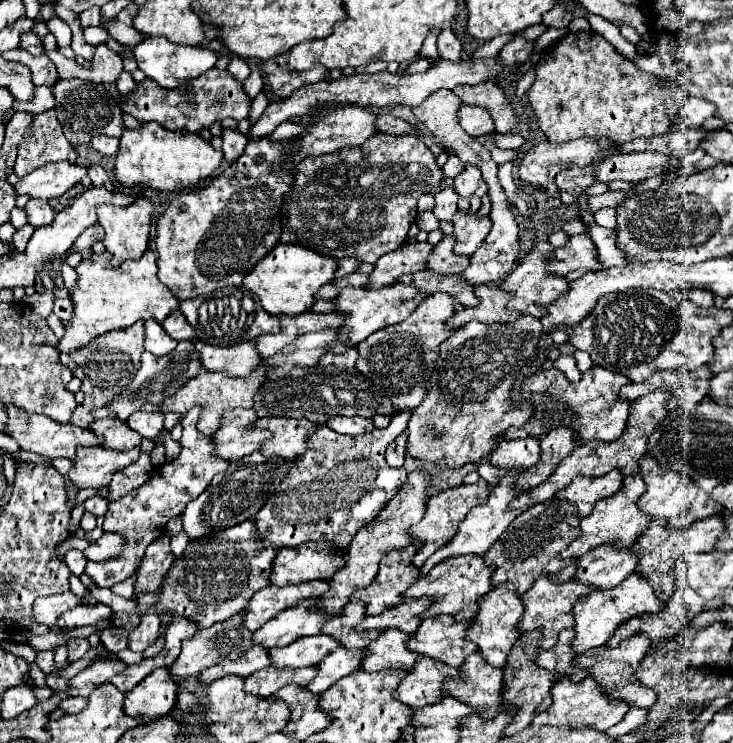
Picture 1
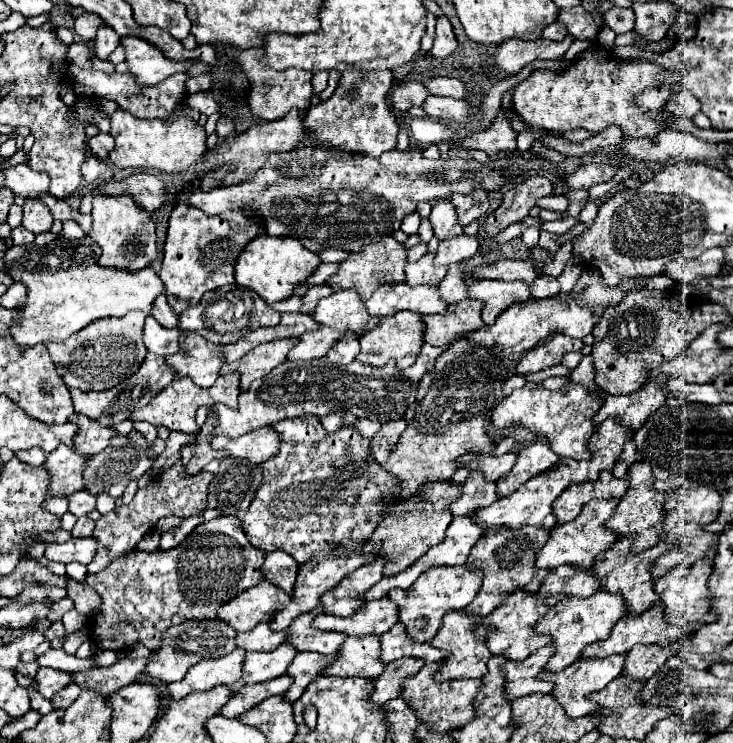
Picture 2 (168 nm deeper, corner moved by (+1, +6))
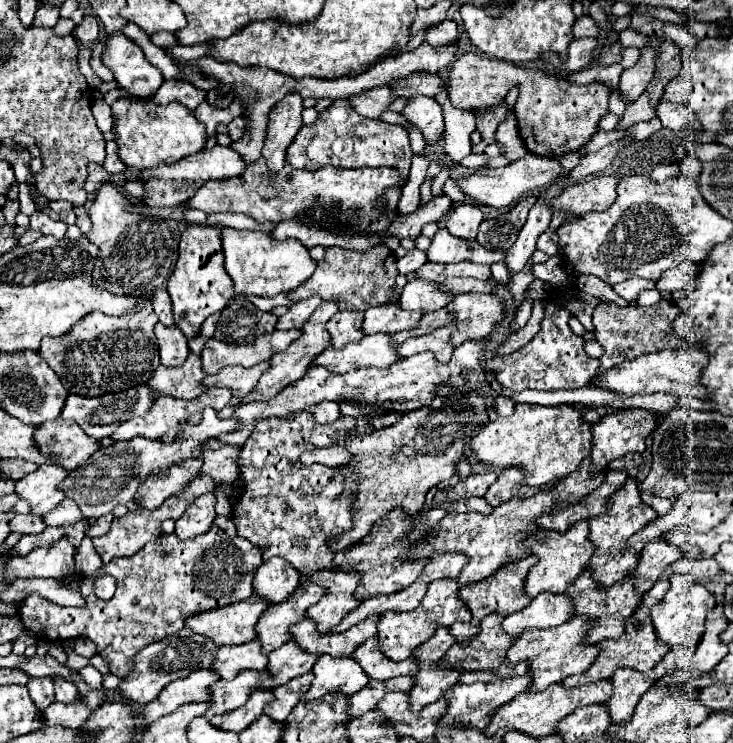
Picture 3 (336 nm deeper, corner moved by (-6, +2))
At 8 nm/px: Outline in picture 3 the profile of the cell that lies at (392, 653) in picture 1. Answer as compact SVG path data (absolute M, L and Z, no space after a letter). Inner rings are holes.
M321 656L313 666L313 674L315 678L307 694L303 694L303 700L319 700L321 696L337 690L351 696L371 680L363 672L363 668L359 668L359 664L355 664L355 660L351 660L349 656Z

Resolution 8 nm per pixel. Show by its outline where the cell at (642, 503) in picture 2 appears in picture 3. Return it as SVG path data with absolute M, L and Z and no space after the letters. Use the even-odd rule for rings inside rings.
M629 478L627 484L619 492L615 492L611 496L607 514L601 514L601 516L591 518L591 522L589 522L589 538L595 542L595 548L597 550L595 550L593 558L589 560L587 568L593 568L595 570L595 580L601 586L615 584L617 580L629 576L635 570L637 560L639 560L639 554L629 546L627 540L635 532L639 532L647 524L651 524L651 520L655 520L655 510L651 506L643 504L639 482L635 478Z

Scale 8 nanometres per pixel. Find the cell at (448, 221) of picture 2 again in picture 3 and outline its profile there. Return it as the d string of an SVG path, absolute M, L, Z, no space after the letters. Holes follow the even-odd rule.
M447 228L437 230L433 236L433 242L427 250L427 260L429 262L461 262L461 260L471 260L479 264L493 264L493 262L503 261L507 255L504 250L485 250L477 240L459 240L447 232Z

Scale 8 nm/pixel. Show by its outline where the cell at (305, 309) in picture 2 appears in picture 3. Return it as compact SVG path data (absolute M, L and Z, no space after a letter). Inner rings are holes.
M311 296L307 300L299 300L297 304L293 304L289 308L289 312L285 316L279 318L277 322L277 328L279 330L291 330L291 328L301 328L309 318L311 318L311 312L315 312L315 308L321 304L323 300L319 296Z

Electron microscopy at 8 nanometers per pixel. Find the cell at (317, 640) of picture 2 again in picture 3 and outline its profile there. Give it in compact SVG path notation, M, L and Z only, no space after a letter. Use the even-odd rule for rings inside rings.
M289 640L281 648L269 652L267 670L275 676L275 680L261 684L263 688L269 690L269 688L275 688L275 686L281 686L281 684L289 682L291 678L301 676L301 674L305 674L313 668L313 664L319 656L311 656L311 652L303 652L297 646L299 644L295 644L295 640Z

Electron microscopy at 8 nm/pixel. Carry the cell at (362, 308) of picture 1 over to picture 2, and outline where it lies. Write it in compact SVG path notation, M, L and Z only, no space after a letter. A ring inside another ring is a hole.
M338 290L334 292L332 296L328 298L322 298L314 310L314 320L320 324L320 328L316 332L304 332L300 338L298 338L298 344L288 352L286 360L288 362L298 362L298 360L314 360L314 358L322 358L328 348L340 338L344 336L346 330L352 330L352 332L364 332L364 328L372 328L376 326L376 320L378 318L372 318L368 316L368 312L364 312L364 302L360 300L358 292L352 292L352 290Z

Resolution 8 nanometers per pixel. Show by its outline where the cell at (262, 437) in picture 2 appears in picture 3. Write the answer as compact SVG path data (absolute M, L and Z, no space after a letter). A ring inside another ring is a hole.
M215 439L208 440L203 446L207 450L203 456L201 474L211 476L215 482L227 482L227 484L241 478L239 446Z

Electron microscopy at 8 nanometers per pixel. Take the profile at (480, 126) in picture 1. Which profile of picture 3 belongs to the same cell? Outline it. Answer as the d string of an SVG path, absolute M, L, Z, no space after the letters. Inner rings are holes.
M415 96L409 100L403 114L411 124L421 128L428 145L434 145L441 139L445 131L443 108L435 98Z

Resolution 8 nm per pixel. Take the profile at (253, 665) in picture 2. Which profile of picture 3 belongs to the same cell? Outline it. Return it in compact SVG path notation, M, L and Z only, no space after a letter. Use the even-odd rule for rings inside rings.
M267 670L239 672L235 680L217 680L211 686L213 700L211 700L211 708L207 710L205 718L211 720L211 716L215 714L225 714L225 712L231 712L243 706L247 702L247 696L251 696L251 692L261 690L259 684L263 684L263 680L267 680Z

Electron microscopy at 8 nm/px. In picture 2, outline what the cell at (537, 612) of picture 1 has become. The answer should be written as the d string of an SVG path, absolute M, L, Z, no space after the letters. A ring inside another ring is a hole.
M516 590L512 596L508 594L502 604L484 618L482 626L490 626L492 632L486 636L486 646L494 656L504 656L508 660L524 660L530 654L534 654L538 648L546 646L548 640L544 640L544 636L532 636L532 624L544 616L544 612L548 612L548 608L554 604L556 600L536 600L536 594L524 594L522 590Z

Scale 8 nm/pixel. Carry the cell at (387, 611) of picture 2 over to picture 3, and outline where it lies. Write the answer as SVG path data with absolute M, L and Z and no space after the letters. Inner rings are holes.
M369 616L345 632L315 632L311 620L303 620L291 628L293 638L307 652L321 652L329 656L349 656L363 640L377 636L379 616Z

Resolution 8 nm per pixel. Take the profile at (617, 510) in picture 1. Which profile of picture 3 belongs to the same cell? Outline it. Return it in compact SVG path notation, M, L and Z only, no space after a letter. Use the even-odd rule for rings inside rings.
M579 520L573 524L571 530L563 532L563 534L549 530L549 532L541 532L541 534L529 538L529 544L533 546L531 552L539 558L539 562L529 570L529 576L525 580L525 592L529 596L535 598L543 590L565 592L567 584L575 582L575 576L579 576L585 570L587 560L595 552L595 546L591 544L591 540L587 540L587 532L589 532L589 520Z

